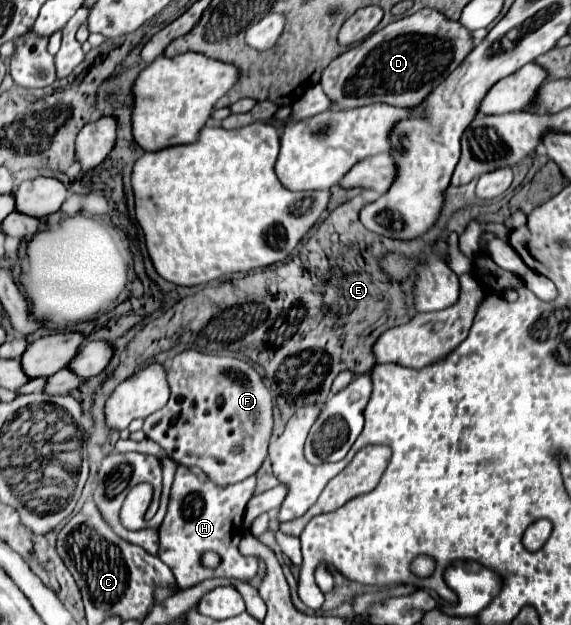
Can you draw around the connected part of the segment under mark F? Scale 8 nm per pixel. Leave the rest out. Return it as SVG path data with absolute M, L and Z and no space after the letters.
M186 350L170 362L168 384L170 400L162 410L150 414L144 420L144 434L156 444L160 444L176 464L198 466L204 472L208 472L208 476L220 486L240 482L256 474L264 458L268 456L268 444L272 438L274 424L274 398L270 390L264 386L258 372L250 366L250 362L228 356L212 356L198 350Z

